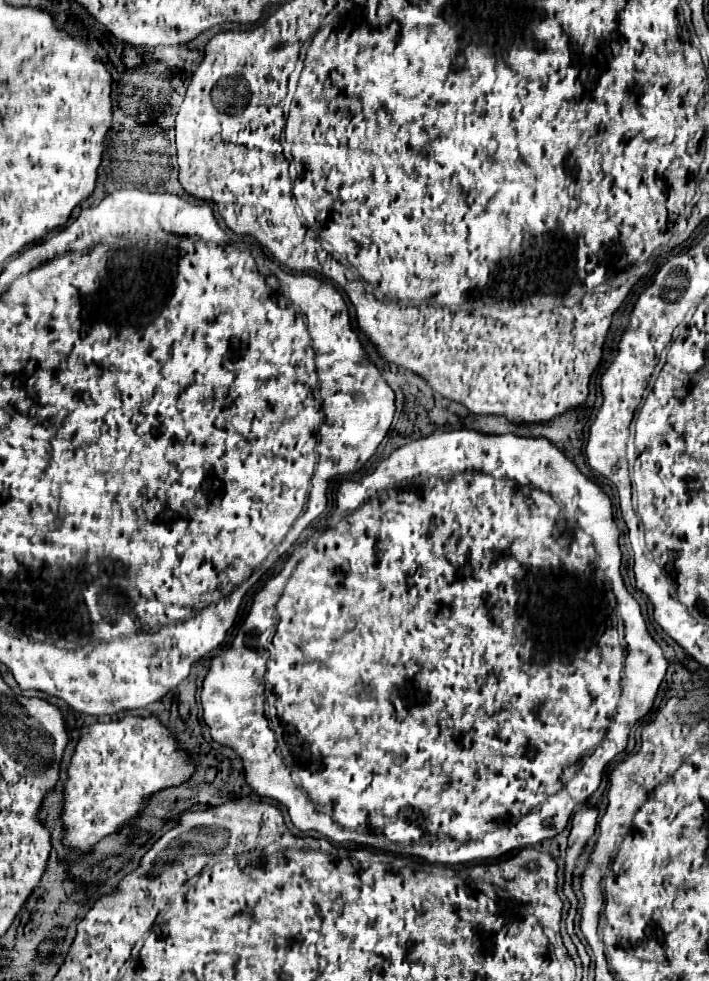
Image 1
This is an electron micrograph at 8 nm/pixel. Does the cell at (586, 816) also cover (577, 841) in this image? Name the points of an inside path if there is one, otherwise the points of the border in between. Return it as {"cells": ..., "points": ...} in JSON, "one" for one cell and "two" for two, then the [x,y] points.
{"cells":"one","points":[[582,829]]}

